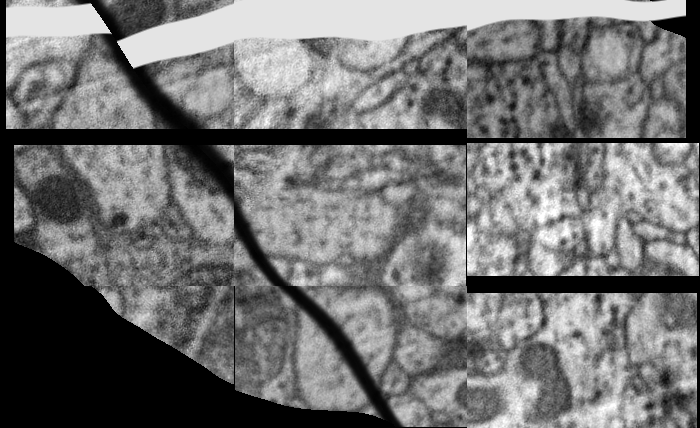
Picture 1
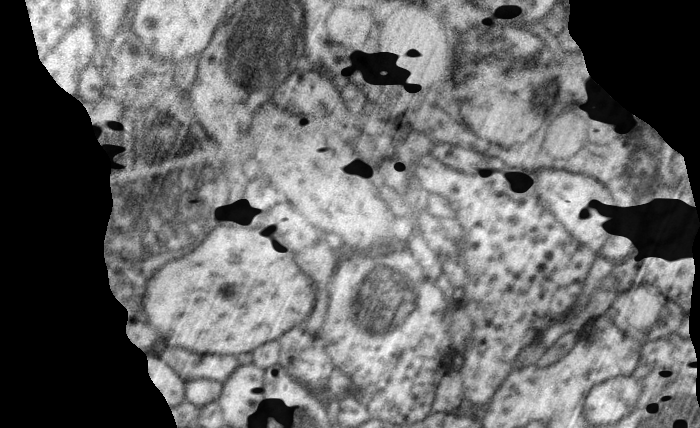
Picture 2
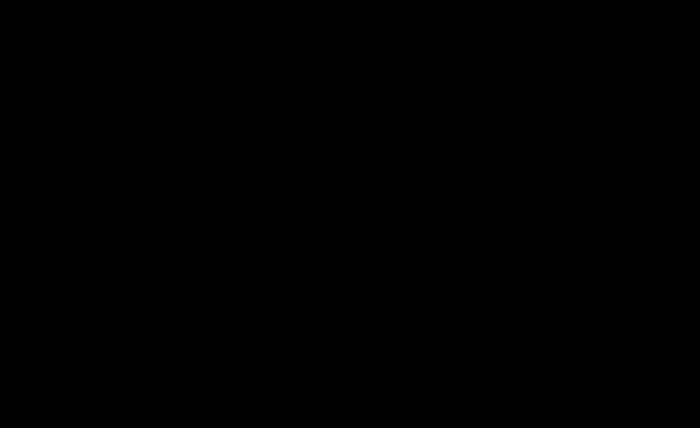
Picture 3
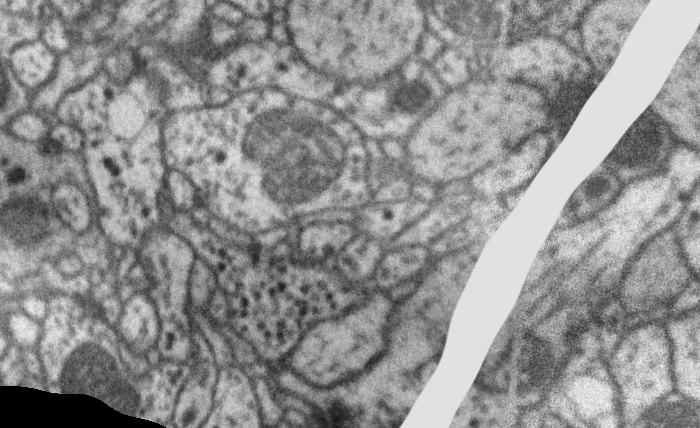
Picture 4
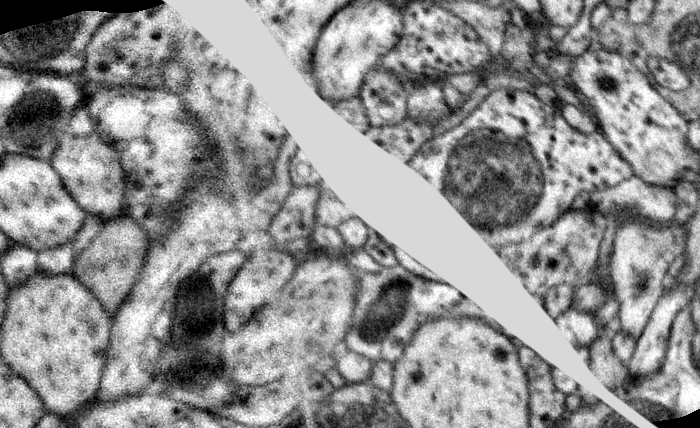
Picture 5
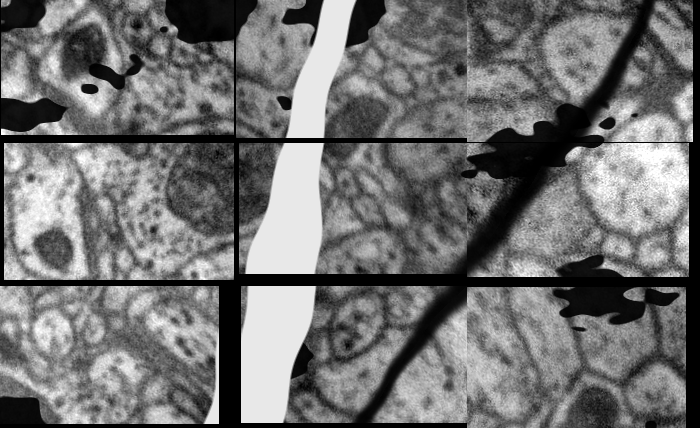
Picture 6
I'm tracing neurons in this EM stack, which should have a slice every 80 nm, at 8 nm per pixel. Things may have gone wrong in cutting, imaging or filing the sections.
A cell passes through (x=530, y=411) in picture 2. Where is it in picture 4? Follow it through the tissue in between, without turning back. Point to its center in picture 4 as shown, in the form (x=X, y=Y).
(x=170, y=260)

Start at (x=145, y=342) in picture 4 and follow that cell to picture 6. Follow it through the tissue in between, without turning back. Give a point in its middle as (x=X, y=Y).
(x=53, y=332)

